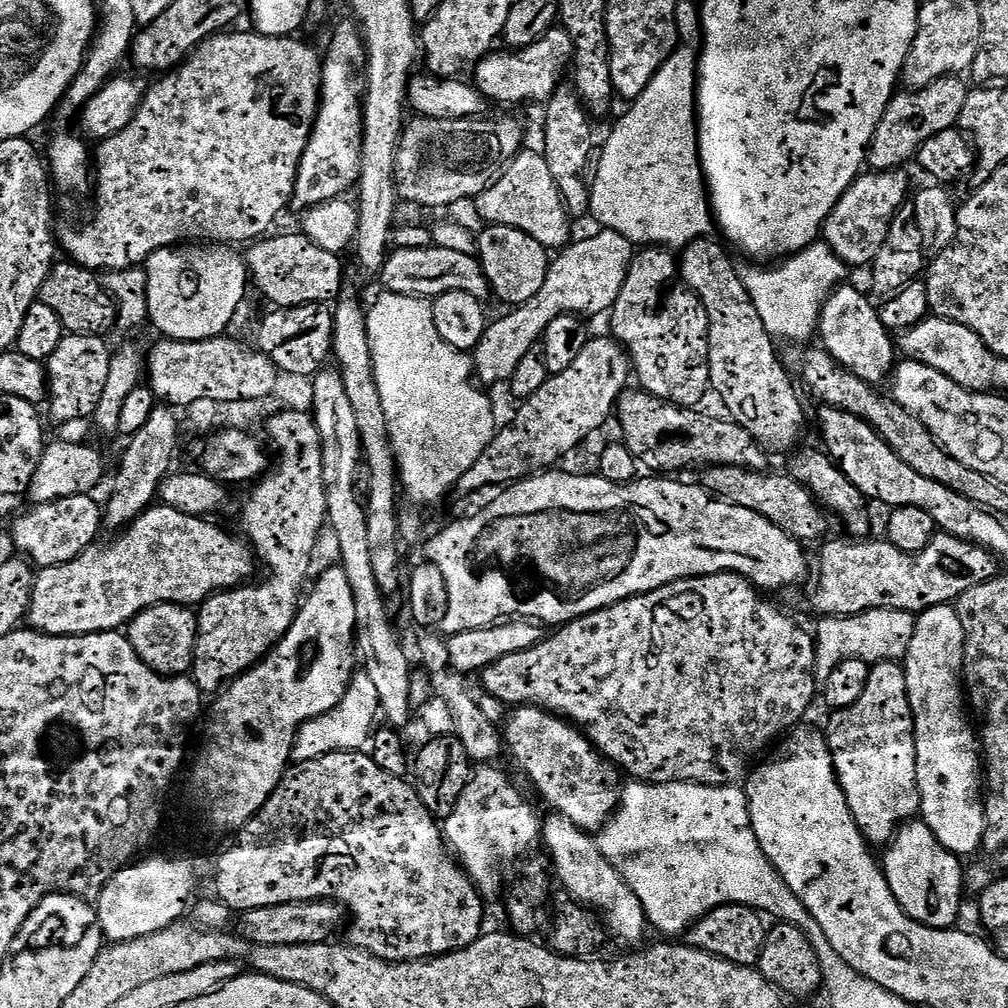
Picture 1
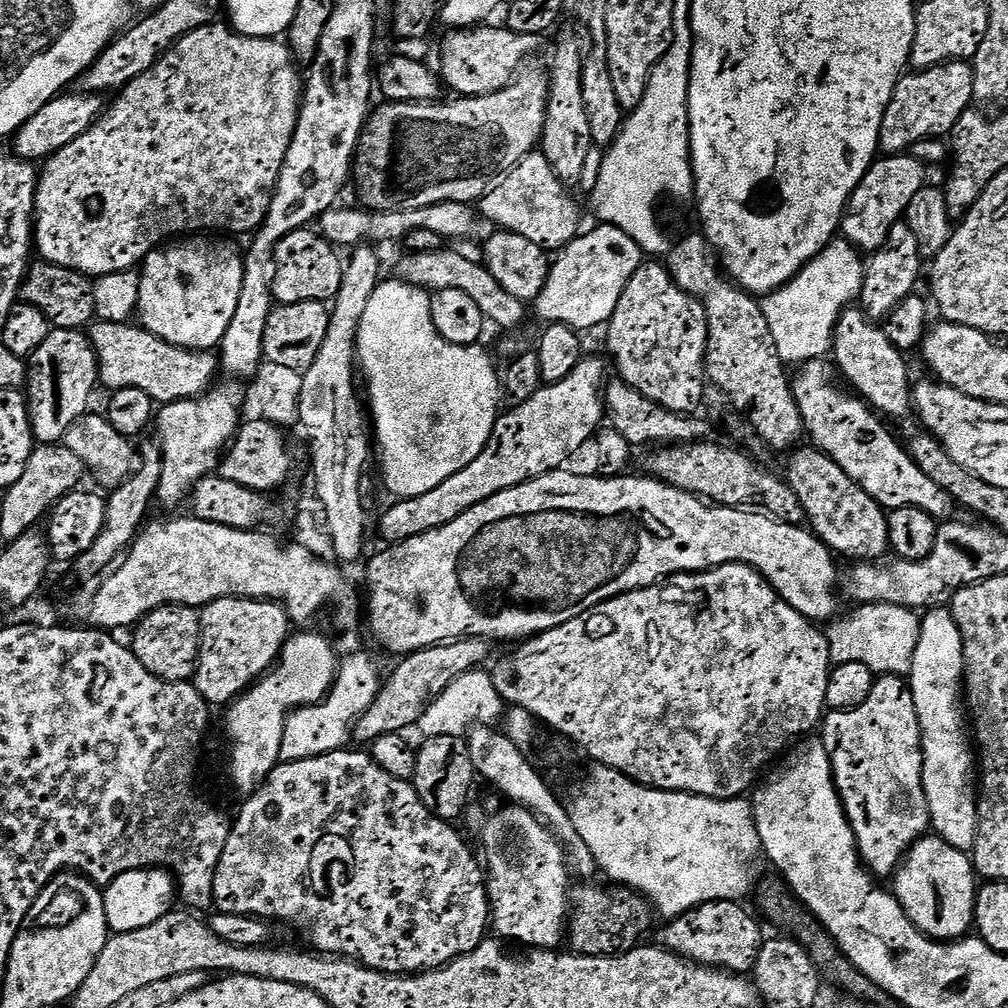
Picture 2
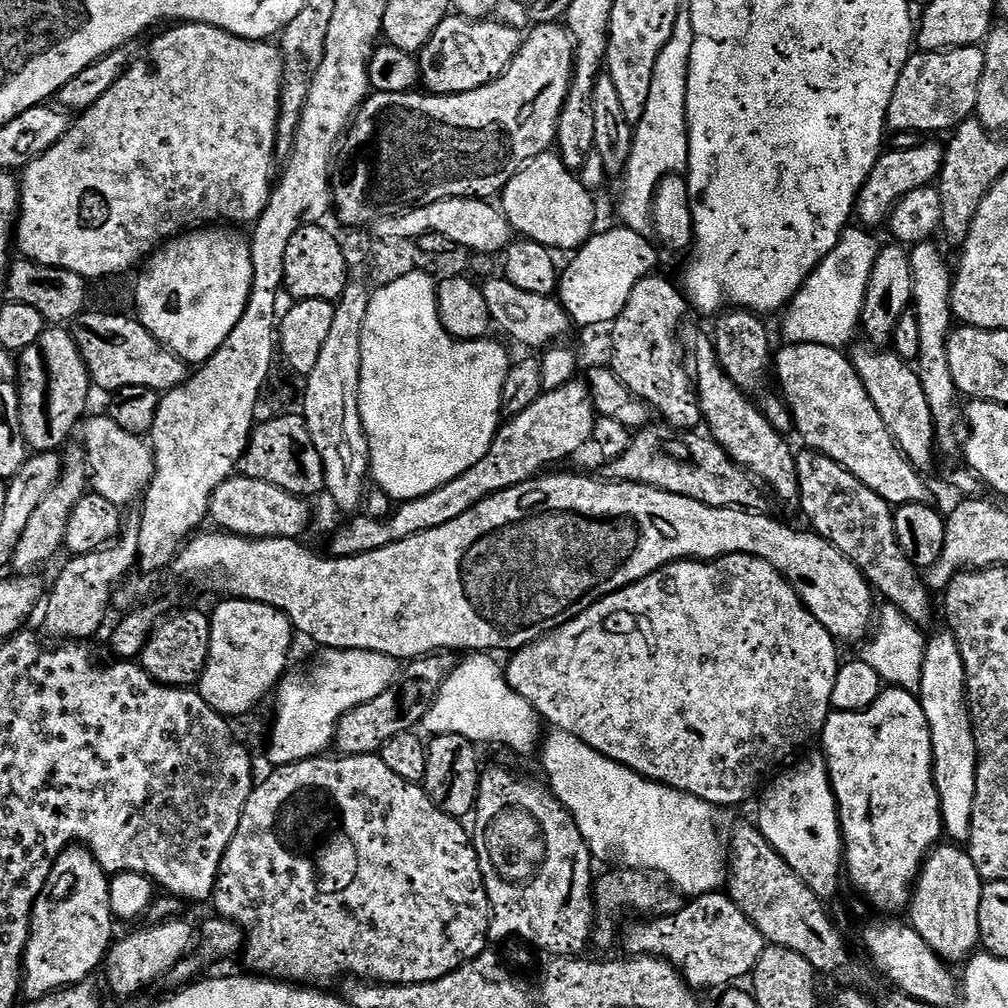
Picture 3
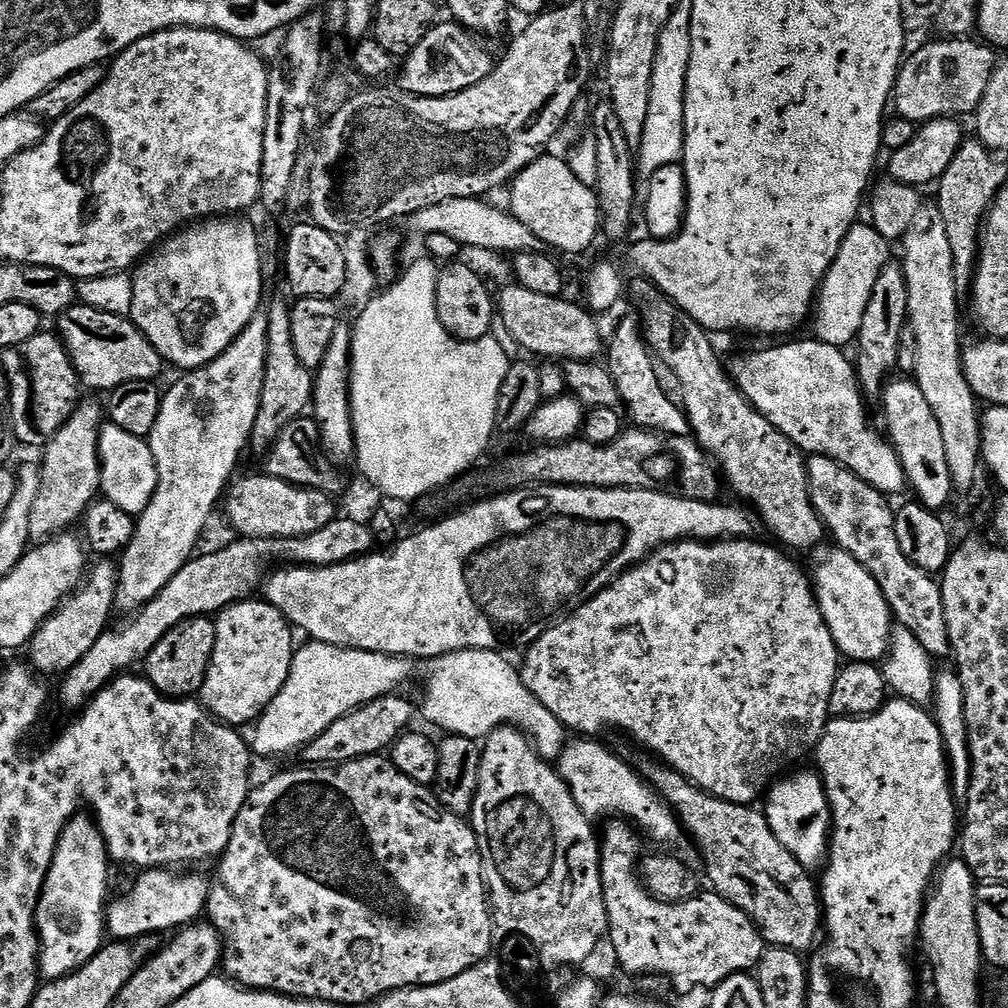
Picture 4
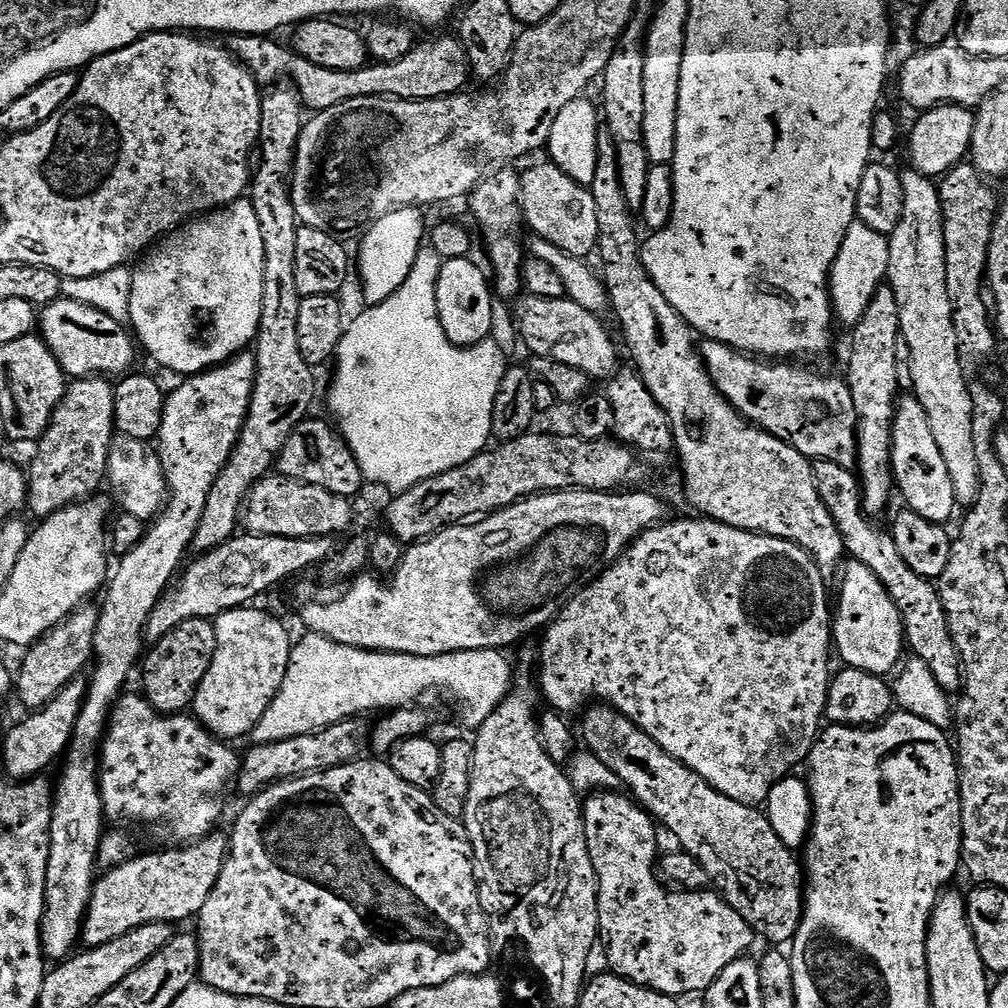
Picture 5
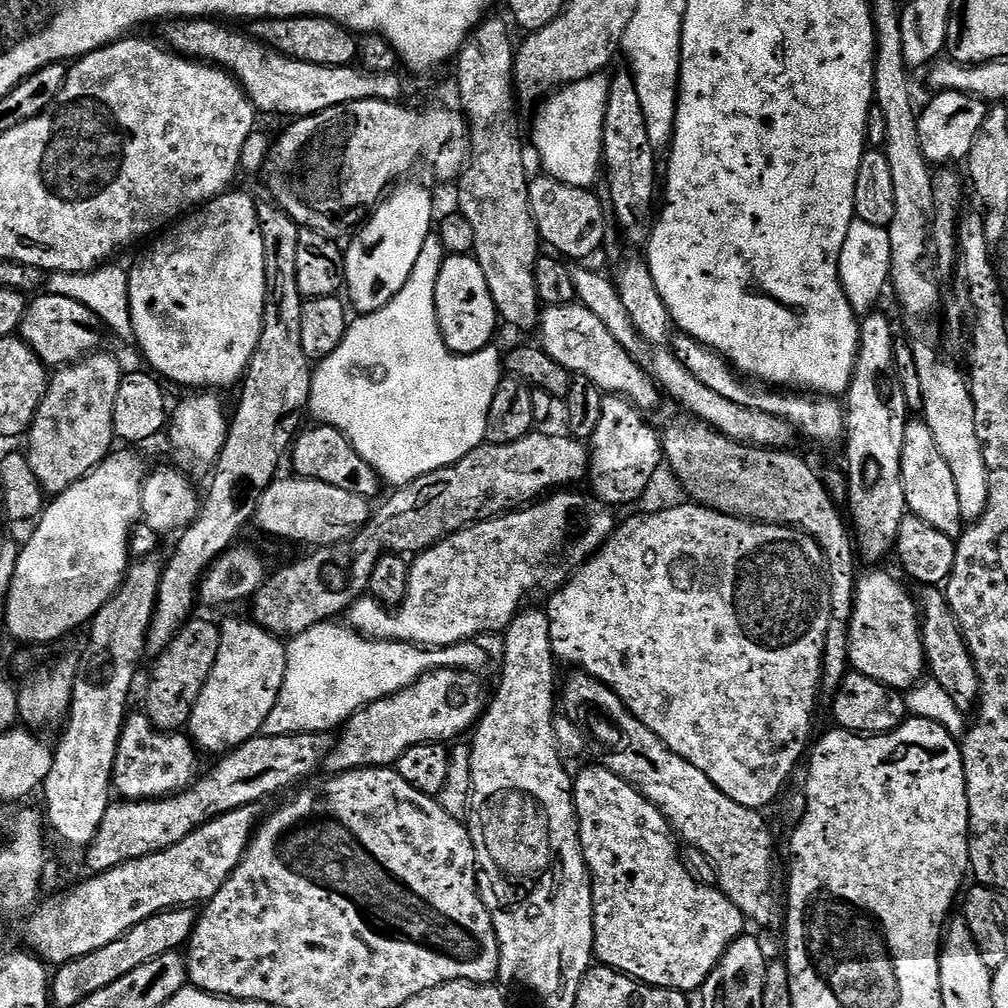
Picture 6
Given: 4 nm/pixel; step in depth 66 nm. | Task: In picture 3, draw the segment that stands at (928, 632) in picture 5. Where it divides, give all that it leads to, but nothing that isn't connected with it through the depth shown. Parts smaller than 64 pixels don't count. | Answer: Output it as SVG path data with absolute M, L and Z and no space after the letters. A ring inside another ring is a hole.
M803 449L796 455L796 473L799 478L798 507L809 520L811 531L830 542L868 579L877 593L885 597L902 614L921 630L927 629L932 620L932 599L921 569L915 568L896 544L894 508L878 494L858 481L854 474L834 462L829 456L812 449Z

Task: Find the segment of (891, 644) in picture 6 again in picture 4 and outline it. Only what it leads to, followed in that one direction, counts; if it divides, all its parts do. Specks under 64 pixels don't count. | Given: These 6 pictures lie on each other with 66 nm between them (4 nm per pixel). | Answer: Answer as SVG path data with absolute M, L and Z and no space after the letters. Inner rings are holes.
M835 546L824 547L817 547L811 553L813 569L811 568L810 579L816 594L816 605L822 610L822 618L834 638L837 653L841 657L848 656L844 658L852 662L883 661L888 655L894 621L892 611L888 609L888 603L878 582L874 582L874 578L870 578L868 571L858 562L854 562L850 554Z

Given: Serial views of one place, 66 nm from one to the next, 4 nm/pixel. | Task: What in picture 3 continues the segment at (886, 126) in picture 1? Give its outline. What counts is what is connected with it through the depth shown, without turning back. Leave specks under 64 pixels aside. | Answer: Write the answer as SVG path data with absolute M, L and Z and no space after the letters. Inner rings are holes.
M983 47L950 48L946 52L921 52L908 57L906 66L898 78L898 86L894 86L894 94L888 107L887 127L893 133L898 132L944 132L955 129L957 124L963 124L976 111L978 102L978 82L982 82L984 73Z

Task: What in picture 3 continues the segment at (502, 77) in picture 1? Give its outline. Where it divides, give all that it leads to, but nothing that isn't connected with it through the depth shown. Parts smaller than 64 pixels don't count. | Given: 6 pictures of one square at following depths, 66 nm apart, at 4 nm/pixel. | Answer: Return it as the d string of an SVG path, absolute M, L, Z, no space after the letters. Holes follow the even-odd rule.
M449 14L434 30L430 42L418 53L420 78L429 93L450 96L453 92L469 92L486 86L503 76L512 58L524 44L524 36L508 24L495 24L495 19L468 20Z

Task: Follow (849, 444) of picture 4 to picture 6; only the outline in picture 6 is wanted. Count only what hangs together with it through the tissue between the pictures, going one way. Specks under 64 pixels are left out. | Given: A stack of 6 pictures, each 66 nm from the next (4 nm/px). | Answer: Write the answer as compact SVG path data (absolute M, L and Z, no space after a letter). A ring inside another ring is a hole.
M677 331L671 337L672 353L706 386L706 390L714 390L714 394L722 394L729 402L738 406L746 406L750 410L762 410L762 414L774 414L774 418L782 418L792 425L797 433L800 432L818 444L836 444L846 436L846 408L839 399L819 394L805 394L800 390L781 390L779 387L765 384L759 380L745 378L728 363L726 357L714 351L710 346L698 342L692 336Z

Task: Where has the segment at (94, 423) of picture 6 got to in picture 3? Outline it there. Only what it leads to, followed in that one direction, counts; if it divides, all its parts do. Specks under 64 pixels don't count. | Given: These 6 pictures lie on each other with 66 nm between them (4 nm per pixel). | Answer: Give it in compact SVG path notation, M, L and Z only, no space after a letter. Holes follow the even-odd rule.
M68 446L63 449L64 469L60 480L54 486L54 490L46 494L46 498L42 500L42 506L34 510L34 515L31 516L29 524L26 525L26 531L22 533L22 538L18 542L18 550L14 550L14 558L10 565L11 571L16 571L13 573L35 573L37 571L35 568L40 568L47 560L54 559L64 548L64 535L66 526L70 522L70 514L74 514L74 506L78 506L78 502L90 488L88 459L83 447L72 447Z

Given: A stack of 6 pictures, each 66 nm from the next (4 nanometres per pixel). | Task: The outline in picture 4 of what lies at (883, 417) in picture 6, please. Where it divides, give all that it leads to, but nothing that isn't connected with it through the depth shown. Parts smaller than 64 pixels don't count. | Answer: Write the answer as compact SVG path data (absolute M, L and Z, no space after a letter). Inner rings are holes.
M890 262L878 274L874 290L870 293L870 302L866 302L866 314L862 314L862 326L854 341L860 347L860 357L855 357L856 379L865 393L879 393L883 389L890 373L898 362L900 335L908 322L906 306L906 280L899 263Z

